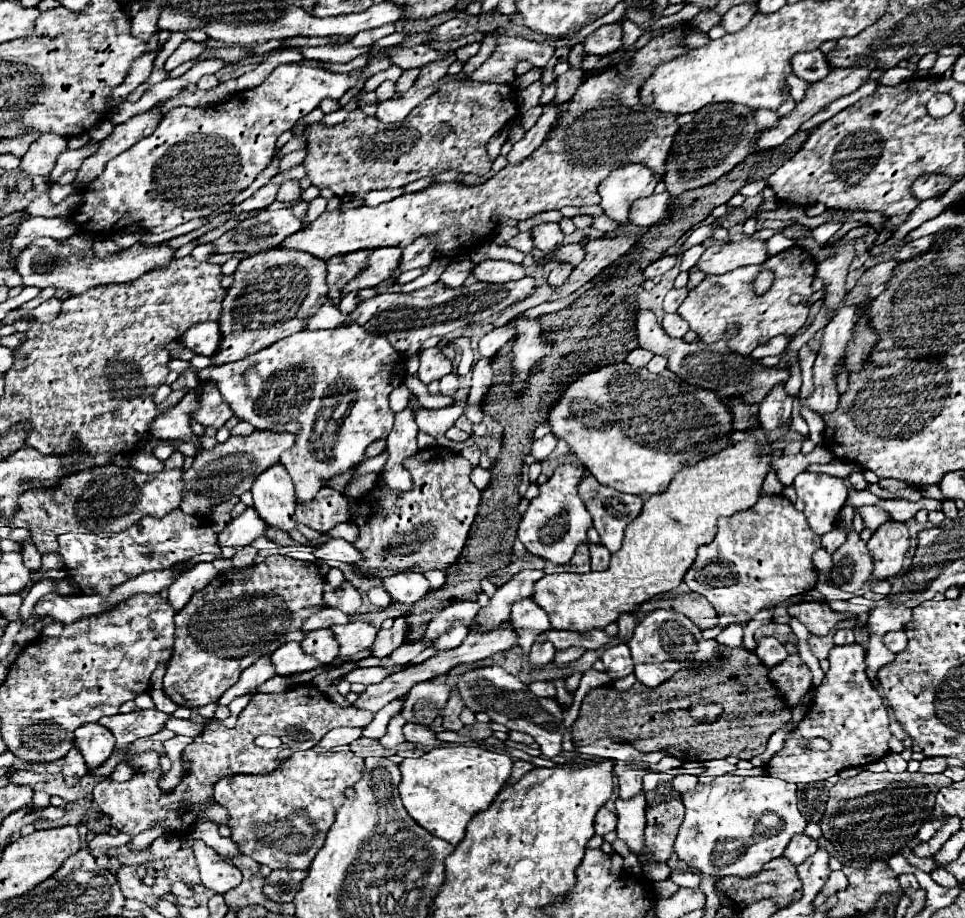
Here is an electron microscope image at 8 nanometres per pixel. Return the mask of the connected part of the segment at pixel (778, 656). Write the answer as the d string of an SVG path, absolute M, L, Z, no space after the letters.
M765 637L757 643L755 649L757 657L763 661L763 665L767 667L777 667L779 663L783 663L787 659L787 649L783 647L783 643L779 643L775 637Z

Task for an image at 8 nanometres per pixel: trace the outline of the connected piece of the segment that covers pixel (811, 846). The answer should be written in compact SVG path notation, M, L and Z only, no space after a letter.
M797 835L797 837L793 837L791 843L787 845L783 857L787 857L787 859L797 867L797 865L801 865L807 857L811 857L811 855L815 853L815 849L817 849L817 843L815 843L813 839L809 839L809 837L805 837L805 835Z

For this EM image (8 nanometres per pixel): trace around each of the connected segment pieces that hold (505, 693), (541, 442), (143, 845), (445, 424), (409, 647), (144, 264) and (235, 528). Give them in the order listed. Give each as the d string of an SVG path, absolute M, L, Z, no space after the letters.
M483 667L483 669L473 669L467 671L465 675L459 677L459 695L463 697L465 705L471 711L485 711L489 713L491 721L495 723L503 723L509 729L515 731L523 731L529 733L543 749L543 755L547 757L555 757L557 753L563 751L561 743L563 743L563 733L565 733L565 725L563 725L563 709L559 707L559 703L555 699L543 699L533 695L525 683L519 681L519 677L509 675L503 667Z
M549 433L549 435L545 435L543 439L537 439L537 441L533 441L533 445L531 445L531 455L535 455L537 459L547 459L549 457L549 453L555 449L555 445L557 445L557 437L553 435L553 433Z
M157 825L157 827L153 827L153 829L147 829L147 831L143 831L143 833L139 833L139 835L135 835L133 837L133 841L131 841L131 849L137 849L137 851L143 851L143 849L147 849L157 837L161 837L165 831Z
M411 397L409 405L417 409L415 411L415 417L417 417L419 431L431 435L433 439L441 439L441 437L445 437L445 431L449 427L453 427L453 423L457 421L457 417L463 415L465 405L467 405L467 399L455 401L453 405L449 405L445 409L437 409L437 411L427 411L427 409L419 407L419 403L417 403L415 397Z
M415 641L415 643L403 643L389 659L391 661L395 661L395 663L399 663L399 665L407 665L407 663L411 663L421 651L425 651L427 649L427 645L423 643L423 641Z
M75 233L65 243L59 243L57 239L49 239L49 237L35 239L27 249L21 251L15 267L21 273L25 285L33 285L39 289L45 289L45 287L69 289L73 295L79 295L101 283L105 285L105 283L135 281L143 273L147 273L155 267L167 265L173 259L173 253L175 251L171 247L167 247L165 243L155 245L155 247L143 247L143 245L135 243L133 247L125 249L121 255L111 255L101 261L93 253L93 237L87 233Z
M249 507L243 515L233 519L225 527L225 531L219 537L219 545L221 547L225 547L225 545L231 545L231 547L249 545L257 537L265 535L265 529L267 529L267 523L259 517L259 513L253 507Z

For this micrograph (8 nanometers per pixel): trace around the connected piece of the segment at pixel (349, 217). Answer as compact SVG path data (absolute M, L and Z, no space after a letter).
M713 11L699 13L695 19L691 19L683 27L679 27L671 33L665 33L657 39L651 39L643 49L639 49L633 55L631 61L619 63L601 75L585 79L579 85L577 93L573 95L569 111L561 117L559 127L553 131L551 139L547 139L527 161L523 161L523 165L507 165L503 171L499 171L495 177L491 177L483 185L467 187L461 183L435 183L433 187L429 187L425 191L401 195L401 197L397 197L389 203L381 203L377 207L363 205L363 207L347 209L347 211L341 211L341 209L325 211L313 223L307 223L307 227L303 227L295 235L291 235L291 241L283 239L279 243L279 247L305 251L305 253L311 253L311 255L327 261L333 255L343 255L343 253L351 253L351 251L359 251L359 249L407 247L417 237L425 235L439 245L437 259L453 259L453 257L469 255L483 241L491 239L493 229L497 225L493 221L493 217L497 217L497 215L521 221L521 219L529 219L531 215L541 213L541 211L551 211L551 209L559 211L561 207L567 207L567 205L573 205L573 207L597 205L599 203L599 193L597 193L599 183L603 181L603 177L607 177L607 173L611 173L613 169L617 169L621 165L643 163L643 165L649 165L655 173L663 175L665 159L667 159L671 141L673 141L679 125L675 123L675 115L655 113L653 109L647 109L645 105L641 105L639 89L647 81L647 77L651 77L651 71L655 71L657 65L661 65L663 61L671 61L671 59L679 57L683 51L687 51L687 47L681 47L681 41L685 37L687 29L693 27L693 29L707 33L713 25L719 25L719 21L721 21L721 17Z

